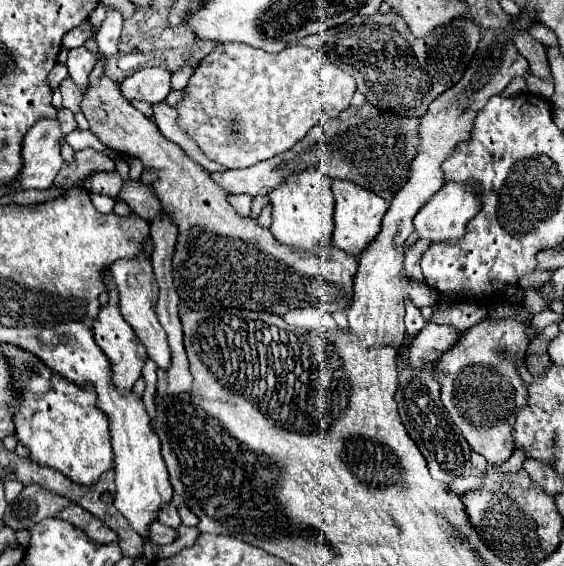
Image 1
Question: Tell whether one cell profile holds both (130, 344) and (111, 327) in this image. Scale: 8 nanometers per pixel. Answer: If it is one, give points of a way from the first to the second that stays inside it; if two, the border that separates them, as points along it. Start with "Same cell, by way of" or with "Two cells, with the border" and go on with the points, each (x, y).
Same cell, by way of (127, 345), (124, 335)

